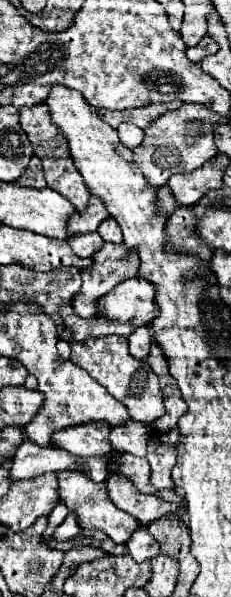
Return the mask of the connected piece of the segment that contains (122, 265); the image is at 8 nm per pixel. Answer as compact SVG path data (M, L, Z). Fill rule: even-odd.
M104 244L102 250L92 256L92 260L94 264L82 270L82 288L72 304L74 312L86 320L96 316L96 300L100 296L138 274L138 256L124 244Z

